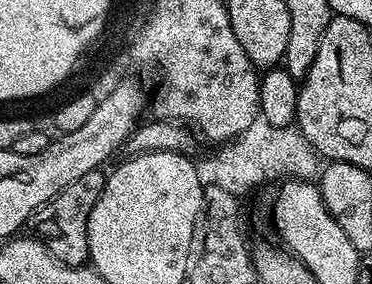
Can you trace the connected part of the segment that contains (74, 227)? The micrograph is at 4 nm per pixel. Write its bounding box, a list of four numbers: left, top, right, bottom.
[32,170,106,267]

